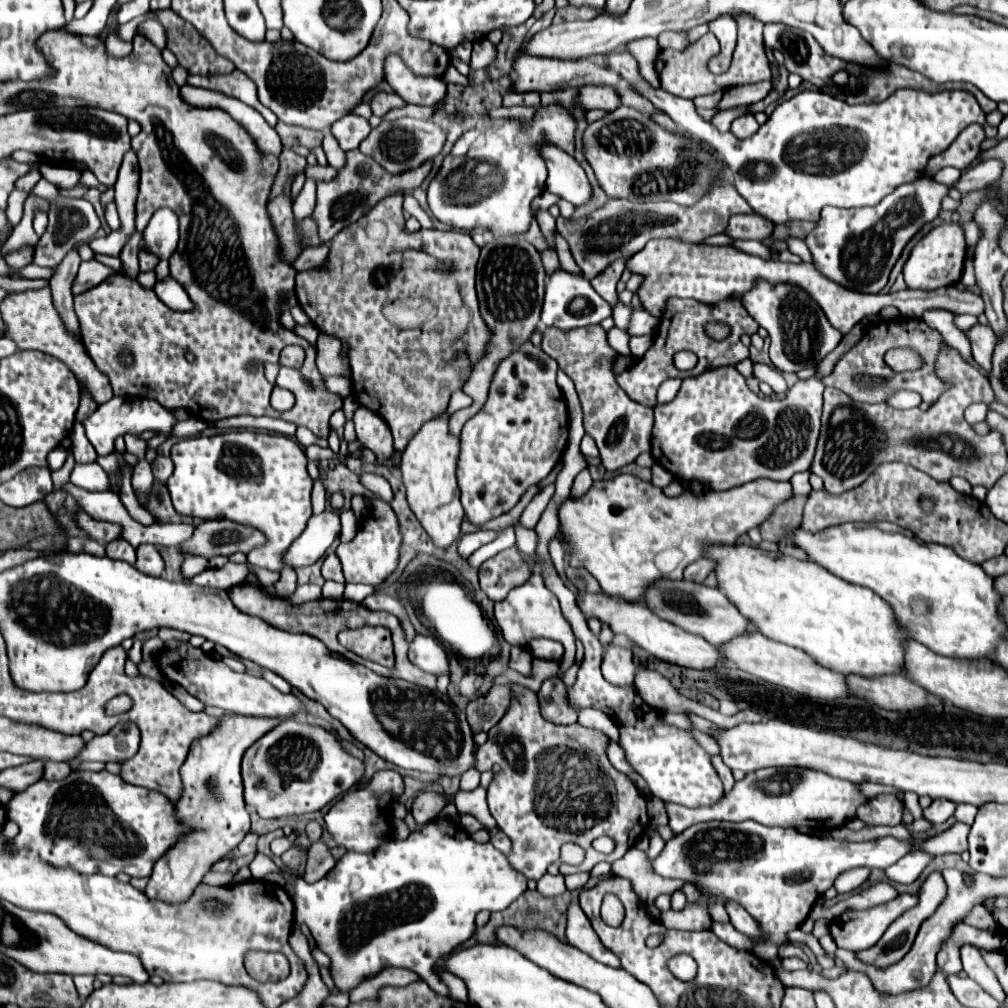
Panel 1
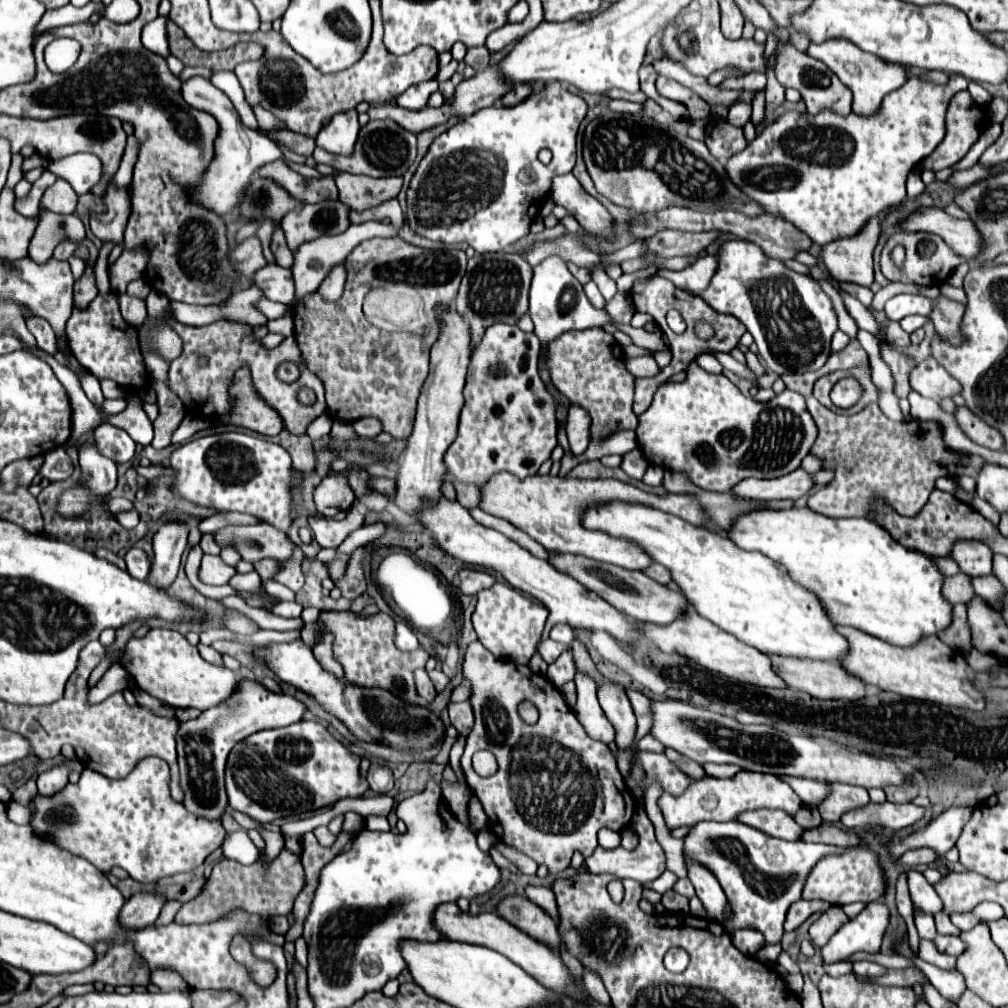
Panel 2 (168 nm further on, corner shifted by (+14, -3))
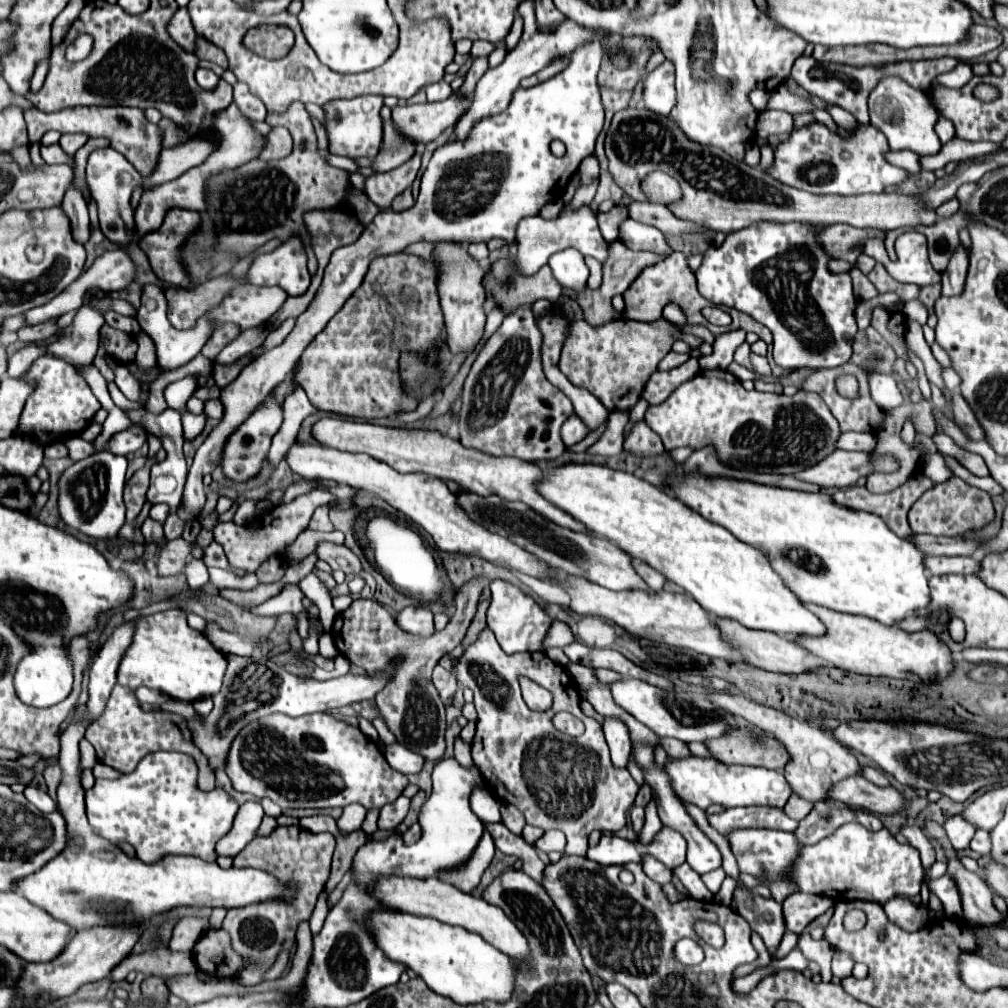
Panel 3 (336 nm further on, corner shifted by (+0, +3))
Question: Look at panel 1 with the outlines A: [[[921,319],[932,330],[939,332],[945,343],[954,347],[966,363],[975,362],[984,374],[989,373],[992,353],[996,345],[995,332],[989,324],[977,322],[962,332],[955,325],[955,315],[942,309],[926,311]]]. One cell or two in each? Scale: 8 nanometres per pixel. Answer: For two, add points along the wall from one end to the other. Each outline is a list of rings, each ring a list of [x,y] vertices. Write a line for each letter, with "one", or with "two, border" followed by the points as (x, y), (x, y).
A: two, border (964, 332), (969, 342), (970, 355), (974, 361)

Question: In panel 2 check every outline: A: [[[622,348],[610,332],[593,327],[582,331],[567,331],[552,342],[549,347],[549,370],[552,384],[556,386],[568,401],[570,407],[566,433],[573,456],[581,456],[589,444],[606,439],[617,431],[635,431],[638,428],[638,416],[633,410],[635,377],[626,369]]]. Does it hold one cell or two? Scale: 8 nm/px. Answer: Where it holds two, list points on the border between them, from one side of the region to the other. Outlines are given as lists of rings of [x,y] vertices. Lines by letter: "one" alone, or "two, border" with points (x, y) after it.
A: two, border (571, 405), (581, 406), (589, 416), (588, 433), (591, 441)

